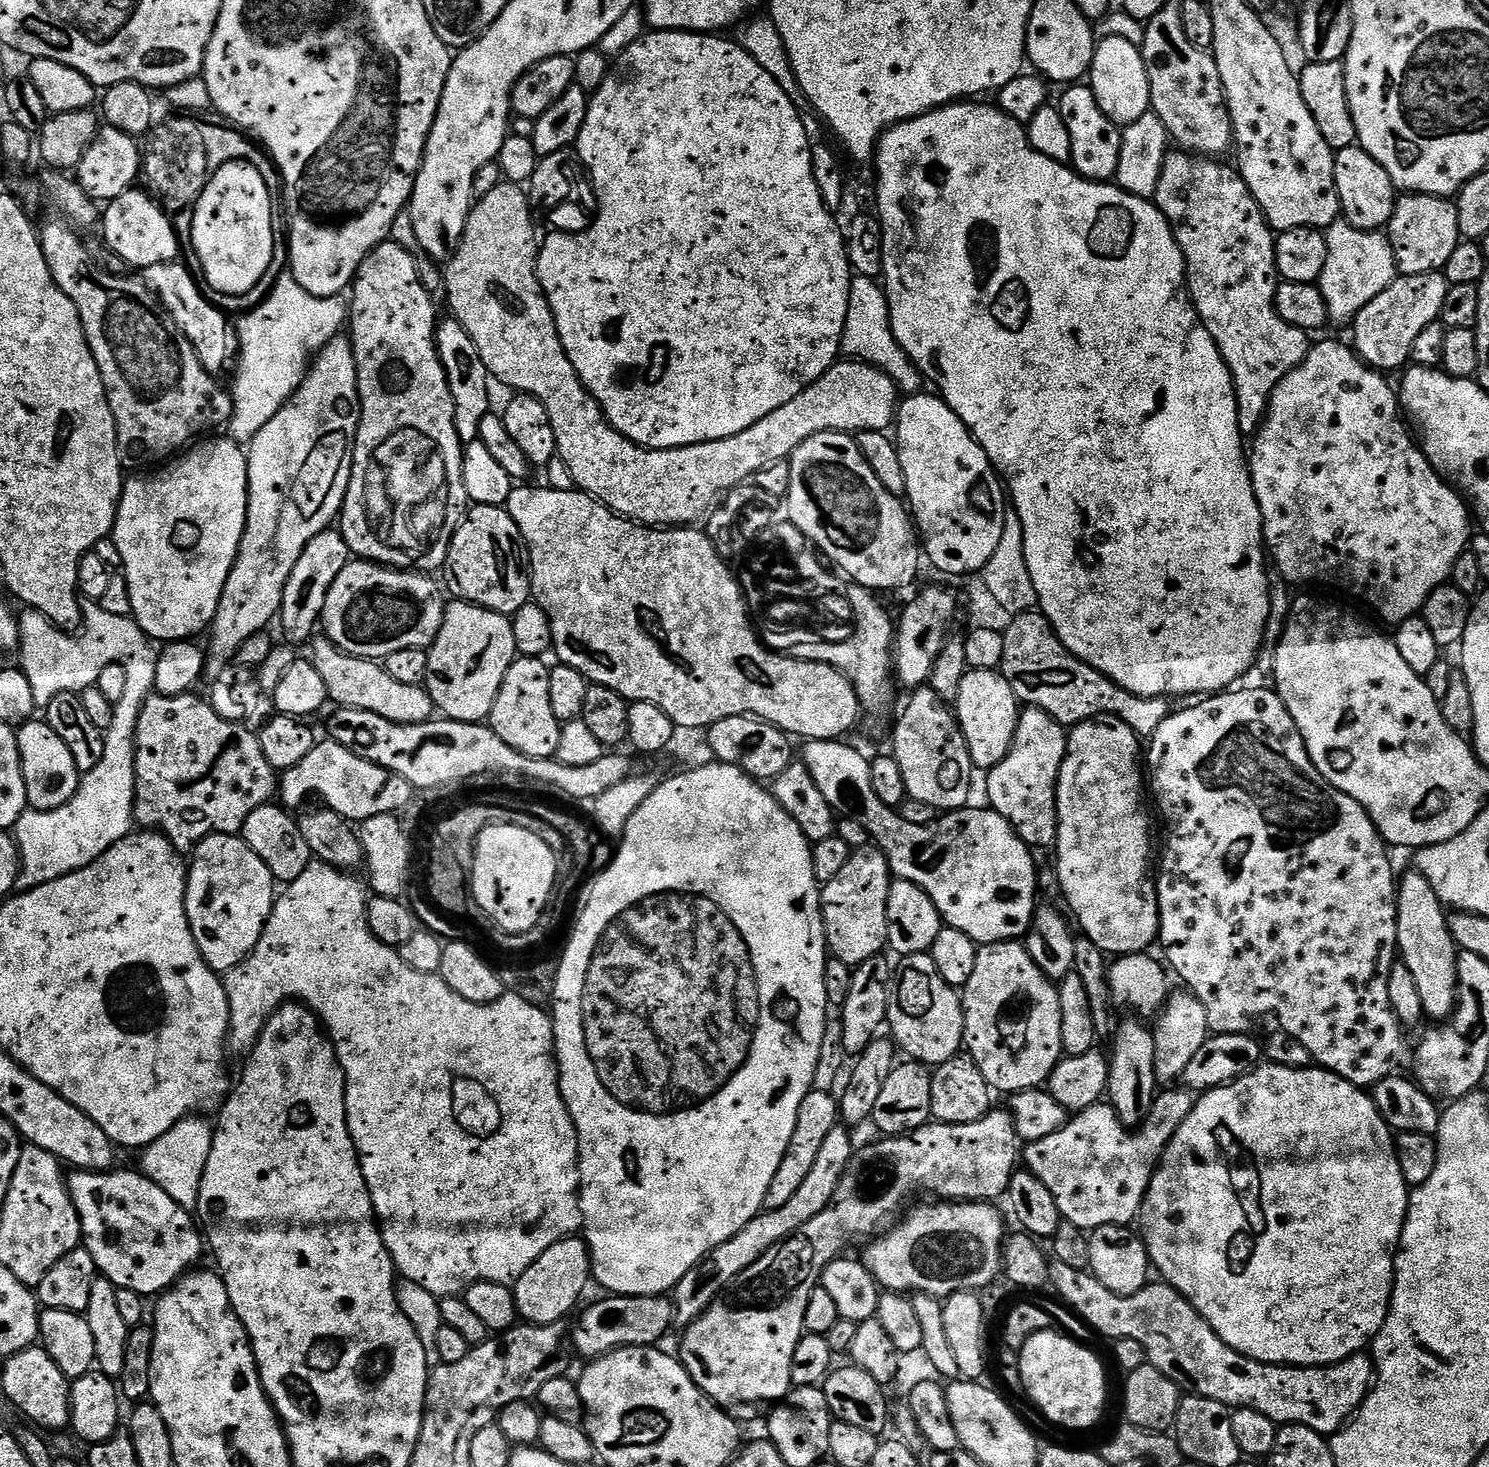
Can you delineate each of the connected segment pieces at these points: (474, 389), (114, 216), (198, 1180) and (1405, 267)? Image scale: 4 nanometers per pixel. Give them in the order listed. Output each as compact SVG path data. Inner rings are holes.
M454 318L441 319L436 326L436 349L446 374L446 382L450 386L450 394L454 398L454 426L458 430L460 443L465 445L480 439L482 418L493 407L492 392L488 389L490 373L486 362L482 362L482 354L478 354L478 346L474 346L474 338L466 334L462 322Z
M129 190L121 194L118 198L114 198L113 200L107 201L105 210L102 212L102 220L104 216L104 240L108 243L108 248L113 252L114 255L117 256L120 260L125 260L128 264L133 264L137 270L143 270L145 268L149 268L150 266L154 266L155 264L170 264L173 263L181 255L182 249L180 244L176 241L176 230L173 224L173 221L170 219L169 213L165 212L163 208L160 207L159 203L147 191L141 190L141 192L136 192L137 190Z
M193 1114L179 1120L170 1130L166 1130L157 1138L145 1144L139 1153L139 1171L143 1172L154 1186L162 1186L178 1206L189 1210L195 1209L198 1194L202 1186L202 1174L206 1174L206 1162L210 1162L210 1150L214 1135L213 1125L208 1125L207 1119Z
M1404 194L1397 199L1386 235L1396 259L1396 271L1401 276L1439 272L1450 262L1450 254L1462 243L1458 226L1458 210L1451 199L1443 196Z

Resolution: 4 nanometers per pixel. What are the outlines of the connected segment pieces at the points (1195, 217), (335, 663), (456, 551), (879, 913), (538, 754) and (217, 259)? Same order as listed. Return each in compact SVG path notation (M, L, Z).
M1183 150L1169 151L1162 162L1162 178L1158 178L1154 203L1171 223L1172 232L1184 255L1188 294L1201 325L1218 346L1232 381L1236 383L1240 431L1252 434L1259 429L1276 386L1306 358L1310 336L1301 328L1290 326L1290 322L1282 322L1276 313L1276 236L1239 171L1220 163L1224 162Z
M323 634L317 635L311 641L311 646L311 664L322 676L328 699L333 705L370 710L370 714L382 714L382 718L390 718L390 722L399 724L421 724L433 719L434 705L427 687L418 684L402 686L402 682L394 682L394 678L390 678L390 674L386 674L386 670L377 661L364 660L361 656L349 656Z
M478 504L467 509L466 515L456 527L454 538L450 542L448 557L442 569L443 583L448 583L447 591L453 592L457 601L465 604L477 604L491 612L512 617L523 604L529 603L532 594L532 573L528 559L528 547L524 545L522 534L508 513L507 507L486 506Z
M875 846L857 848L853 851L850 862L830 882L823 885L820 893L820 913L824 919L824 933L828 939L828 951L835 959L855 966L870 958L881 955L888 942L888 919L886 918L886 902L890 898L890 886L893 874L888 866L888 859Z
M520 656L512 661L492 707L490 726L506 746L514 746L514 750L530 758L550 760L558 750L561 723L554 718L554 710L550 707L549 665L544 663L534 656Z
M232 160L213 174L200 197L196 199L192 213L191 248L198 254L205 284L214 286L214 290L227 296L255 293L256 287L261 287L266 270L273 267L272 259L276 256L278 233L270 230L271 217L270 190L266 190L266 182L254 165L242 160Z

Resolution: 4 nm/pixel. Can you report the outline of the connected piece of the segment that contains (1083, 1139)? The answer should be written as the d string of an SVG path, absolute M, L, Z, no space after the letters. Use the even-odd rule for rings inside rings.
M1181 1086L1169 1087L1157 1095L1152 1109L1139 1124L1138 1130L1127 1128L1118 1118L1111 1103L1095 1104L1075 1113L1064 1128L1050 1134L1050 1138L1042 1138L1027 1145L1022 1152L1023 1163L1025 1160L1028 1163L1025 1164L1027 1171L1033 1172L1046 1185L1046 1190L1054 1194L1054 1202L1058 1202L1058 1210L1065 1221L1083 1230L1095 1230L1111 1224L1131 1225L1139 1217L1156 1165L1182 1122L1186 1122L1186 1118L1192 1113L1196 1101L1197 1097L1188 1089Z

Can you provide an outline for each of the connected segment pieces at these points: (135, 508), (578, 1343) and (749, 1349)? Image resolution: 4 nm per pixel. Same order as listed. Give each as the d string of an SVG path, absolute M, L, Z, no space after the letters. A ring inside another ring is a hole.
M231 438L207 440L205 439L203 442L200 442L205 442L205 444L197 443L195 446L189 447L179 458L173 459L171 462L149 471L147 474L133 475L136 476L133 480L132 477L125 479L124 492L120 496L120 505L116 511L116 525L112 528L110 540L111 543L116 543L116 552L120 555L121 562L124 563L122 573L128 583L129 598L132 603L131 615L136 623L140 625L140 629L156 642L192 640L196 638L196 635L203 628L205 631L211 625L218 610L218 602L224 593L226 578L234 566L236 555L238 554L238 546L244 537L244 527L248 521L248 457L245 449Z
M667 1295L662 1296L614 1296L603 1297L592 1304L584 1313L576 1329L571 1329L570 1344L577 1348L584 1358L604 1356L616 1348L647 1348L659 1345L660 1339L674 1328L674 1304Z
M989 1111L978 1122L969 1124L929 1122L906 1136L880 1138L877 1144L857 1147L834 1194L832 1207L822 1210L818 1218L810 1218L806 1226L787 1236L778 1246L766 1250L754 1266L734 1281L730 1290L683 1329L678 1359L697 1386L725 1410L744 1408L747 1404L772 1406L783 1400L794 1387L790 1362L794 1362L794 1349L806 1334L804 1319L810 1290L818 1287L825 1266L837 1259L852 1239L868 1242L883 1233L905 1211L904 1203L914 1199L919 1192L933 1192L936 1195L933 1197L944 1202L996 1202L999 1196L1001 1199L1007 1193L1010 1178L1018 1168L1018 1137L1011 1111L996 1111Z

